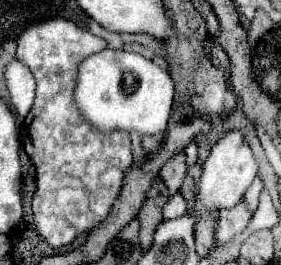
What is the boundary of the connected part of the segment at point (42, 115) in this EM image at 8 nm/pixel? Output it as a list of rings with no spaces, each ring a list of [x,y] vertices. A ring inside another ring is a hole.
[[[50,19],[50,21],[38,23],[34,27],[28,27],[26,33],[18,37],[16,57],[22,59],[22,63],[30,67],[38,83],[34,105],[22,123],[22,145],[32,165],[36,167],[36,193],[32,197],[34,225],[38,235],[54,249],[70,245],[78,235],[88,233],[90,229],[94,229],[98,223],[102,223],[108,217],[112,203],[122,189],[124,171],[132,163],[128,133],[116,131],[116,133],[110,133],[110,137],[100,135],[94,127],[90,127],[90,123],[86,123],[86,119],[78,113],[78,107],[74,105],[74,85],[76,85],[78,65],[86,57],[100,53],[104,49],[106,49],[104,39],[92,35],[90,31],[66,19]]]

